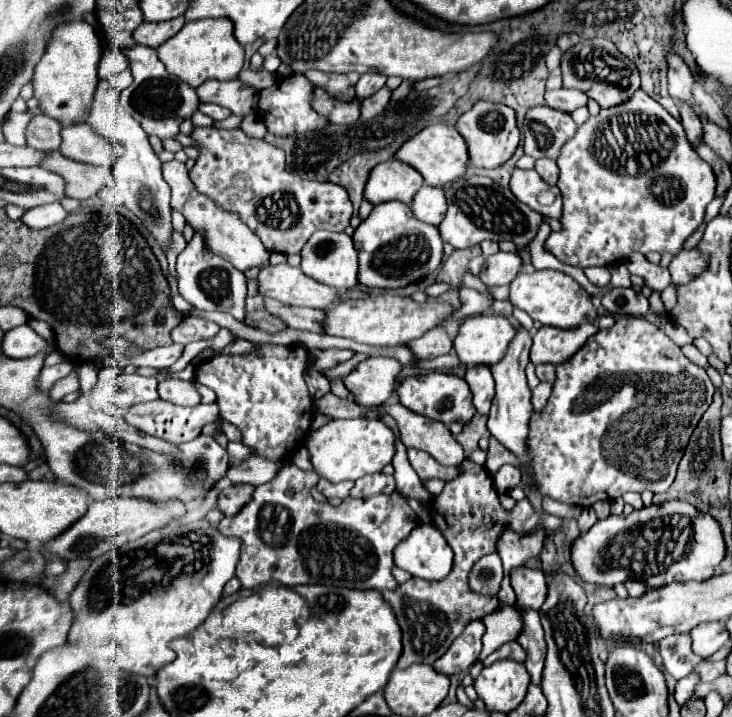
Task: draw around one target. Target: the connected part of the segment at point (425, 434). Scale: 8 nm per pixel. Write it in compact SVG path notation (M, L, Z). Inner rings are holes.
M399 402L385 404L385 412L397 420L401 442L407 448L423 450L445 466L459 466L465 460L463 446L443 422L415 414Z

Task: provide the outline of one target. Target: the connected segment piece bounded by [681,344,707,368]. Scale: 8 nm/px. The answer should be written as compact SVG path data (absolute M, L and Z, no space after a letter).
M685 344L681 350L683 350L683 354L685 354L691 362L695 362L697 366L701 366L701 368L707 366L707 358L695 348L695 344Z

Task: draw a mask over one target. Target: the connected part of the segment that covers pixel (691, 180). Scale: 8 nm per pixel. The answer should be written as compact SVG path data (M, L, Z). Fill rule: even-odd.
M637 90L619 106L589 116L561 148L557 166L561 170L557 188L563 196L563 214L559 218L561 230L549 234L545 250L569 266L611 266L623 262L637 250L641 250L641 254L677 254L683 242L703 222L705 208L715 198L715 176L711 166L689 146L681 122L643 90Z

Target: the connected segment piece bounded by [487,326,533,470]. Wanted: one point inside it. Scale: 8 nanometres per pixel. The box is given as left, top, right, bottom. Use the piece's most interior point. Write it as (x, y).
(509, 416)

